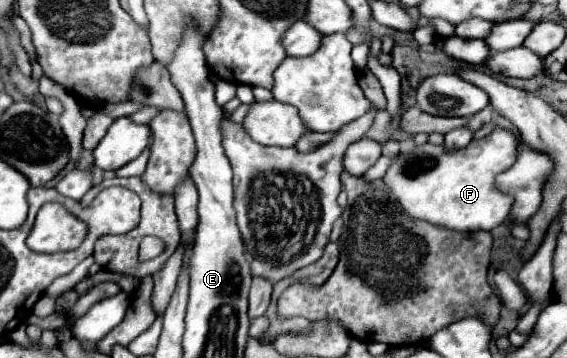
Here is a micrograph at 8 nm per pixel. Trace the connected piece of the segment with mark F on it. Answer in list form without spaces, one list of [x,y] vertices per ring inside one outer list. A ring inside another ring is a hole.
[[[495,127],[487,137],[479,141],[471,141],[465,149],[459,149],[453,153],[445,151],[443,145],[425,143],[425,145],[407,149],[397,159],[393,159],[393,165],[389,167],[383,181],[389,193],[401,203],[405,213],[415,219],[423,219],[433,225],[441,225],[441,227],[455,229],[455,231],[479,231],[479,229],[491,231],[493,227],[501,225],[511,211],[513,197],[495,187],[495,177],[507,171],[515,163],[517,149],[519,149],[517,135],[503,127]]]

